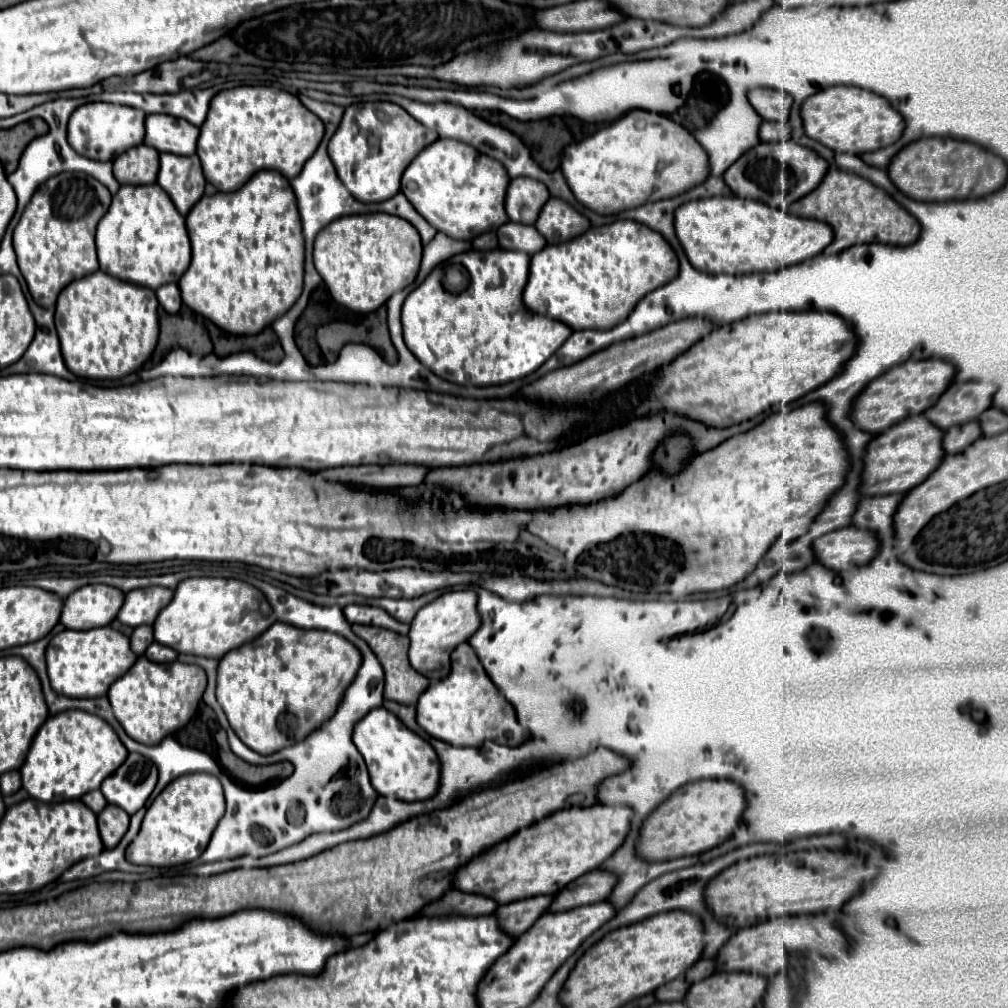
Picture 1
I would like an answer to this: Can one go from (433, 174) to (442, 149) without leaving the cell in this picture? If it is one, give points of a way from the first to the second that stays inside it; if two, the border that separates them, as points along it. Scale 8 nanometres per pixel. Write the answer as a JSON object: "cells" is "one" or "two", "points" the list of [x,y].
{"cells":"one","points":[[434,157]]}

